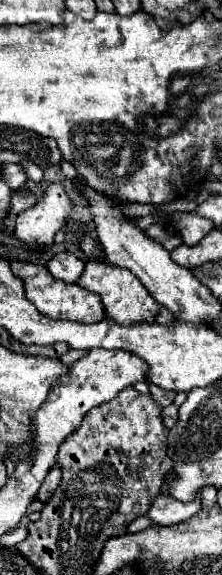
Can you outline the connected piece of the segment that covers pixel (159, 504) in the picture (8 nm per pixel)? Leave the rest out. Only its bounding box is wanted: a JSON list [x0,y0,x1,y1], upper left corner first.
[145,496,201,526]

